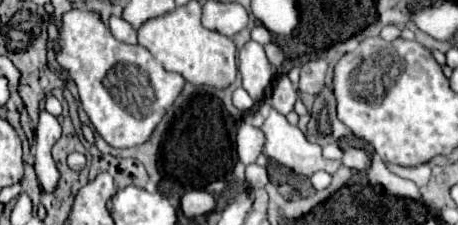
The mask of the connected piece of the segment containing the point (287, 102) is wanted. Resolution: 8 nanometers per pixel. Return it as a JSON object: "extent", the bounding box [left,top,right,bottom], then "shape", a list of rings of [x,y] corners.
{"extent":[270,76,298,114],"shape":[[[280,76],[272,88],[272,98],[270,98],[272,108],[276,108],[280,114],[288,114],[294,108],[296,100],[298,100],[298,94],[294,84],[290,82],[288,76]]]}

